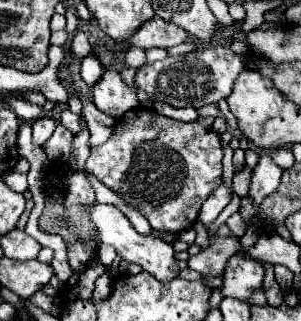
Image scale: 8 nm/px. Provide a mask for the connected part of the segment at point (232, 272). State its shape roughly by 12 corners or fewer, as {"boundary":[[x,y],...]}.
{"boundary":[[238,254],[226,262],[220,294],[248,300],[264,268]]}

